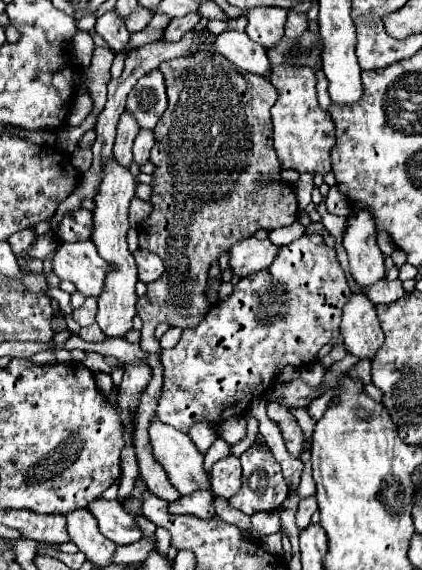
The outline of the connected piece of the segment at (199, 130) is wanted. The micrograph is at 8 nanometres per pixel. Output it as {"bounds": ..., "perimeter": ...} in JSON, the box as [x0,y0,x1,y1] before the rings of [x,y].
{"bounds":[136,54,298,352],"perimeter":[[[196,54],[196,56],[184,56],[184,58],[176,58],[176,60],[168,60],[164,64],[160,64],[160,72],[164,74],[166,80],[166,92],[168,92],[168,108],[164,110],[160,122],[154,128],[154,136],[156,136],[156,144],[154,150],[150,154],[150,162],[156,166],[154,174],[152,174],[152,196],[150,196],[150,204],[152,204],[152,212],[138,224],[138,244],[142,250],[154,252],[164,260],[166,272],[164,272],[164,280],[156,280],[152,284],[148,284],[148,300],[138,300],[136,302],[136,310],[138,316],[142,318],[144,326],[142,326],[142,340],[140,346],[144,348],[144,352],[152,352],[154,350],[154,330],[158,324],[166,322],[168,326],[180,326],[180,328],[196,328],[196,324],[208,314],[210,310],[210,302],[204,294],[206,288],[206,280],[208,280],[208,268],[212,262],[216,262],[226,250],[230,250],[238,240],[244,238],[252,238],[256,230],[274,230],[274,228],[282,228],[282,226],[290,226],[296,222],[298,218],[298,204],[296,204],[296,196],[292,192],[292,186],[276,180],[272,182],[268,188],[258,188],[258,178],[264,174],[270,176],[280,176],[280,168],[278,168],[278,160],[276,160],[276,152],[272,148],[272,120],[270,120],[270,108],[276,102],[276,88],[262,76],[254,76],[254,84],[238,74],[238,70],[228,64],[228,60],[224,60],[224,56],[216,56],[216,54]]]}

